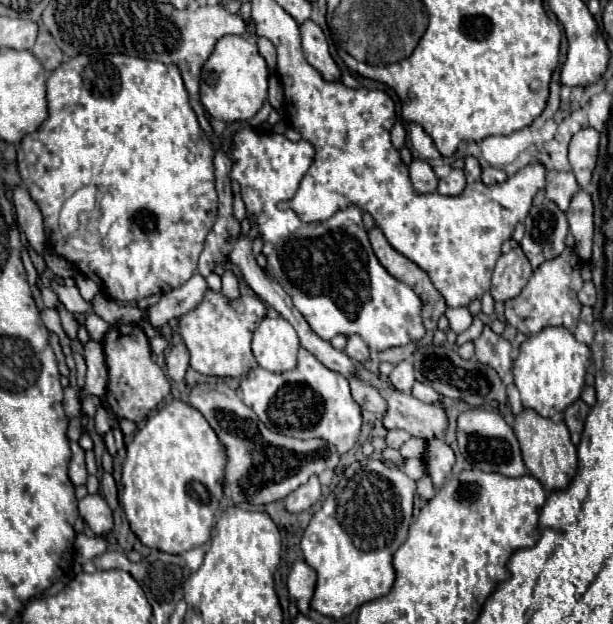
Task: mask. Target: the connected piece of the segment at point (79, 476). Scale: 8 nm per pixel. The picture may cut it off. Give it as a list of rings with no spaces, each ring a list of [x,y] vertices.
[[[72,441],[70,443],[72,447],[72,461],[70,461],[70,481],[78,487],[78,485],[84,485],[86,483],[86,477],[88,477],[88,471],[86,471],[86,463],[84,463],[84,449]]]

